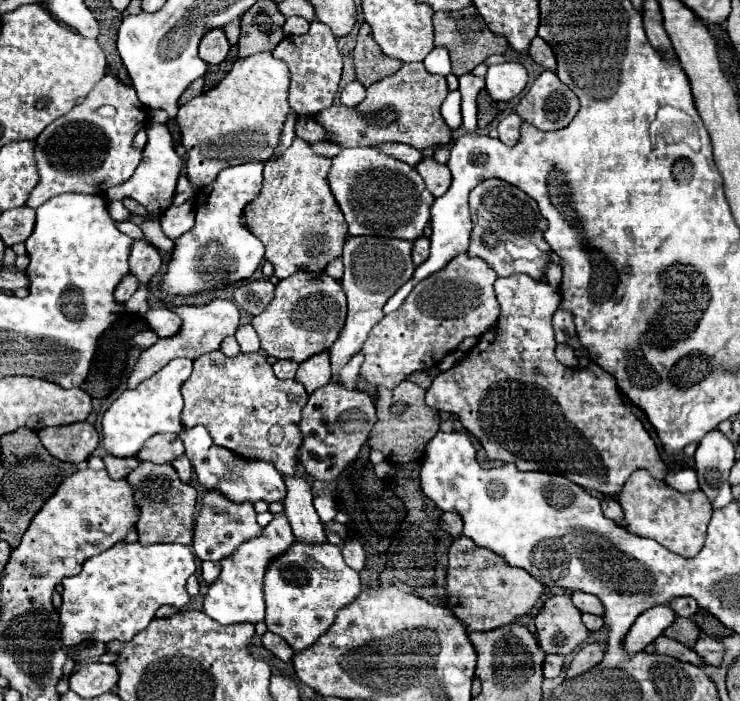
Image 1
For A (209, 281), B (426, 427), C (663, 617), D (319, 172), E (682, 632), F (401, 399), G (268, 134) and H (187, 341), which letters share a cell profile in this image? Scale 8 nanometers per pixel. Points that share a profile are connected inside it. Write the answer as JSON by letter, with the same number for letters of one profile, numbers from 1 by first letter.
{"A":1,"B":2,"C":3,"D":4,"E":5,"F":2,"G":6,"H":7}

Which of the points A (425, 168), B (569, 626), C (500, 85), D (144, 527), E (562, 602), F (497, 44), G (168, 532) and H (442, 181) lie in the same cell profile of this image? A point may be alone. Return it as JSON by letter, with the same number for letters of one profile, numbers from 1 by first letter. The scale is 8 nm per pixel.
{"A":1,"B":2,"C":3,"D":4,"E":2,"F":5,"G":4,"H":1}

